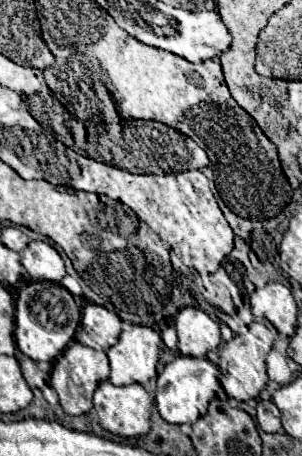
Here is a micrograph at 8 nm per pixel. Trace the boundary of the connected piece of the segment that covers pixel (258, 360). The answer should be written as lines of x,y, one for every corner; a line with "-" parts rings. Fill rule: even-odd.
252,323
248,325
246,335
236,335
232,341
228,341
220,353
224,361
224,371
222,371
222,387
228,393
228,397
234,397
238,401
250,401
260,395
260,391
268,383
266,375
266,355
270,353
274,343
272,333
262,325
262,323

